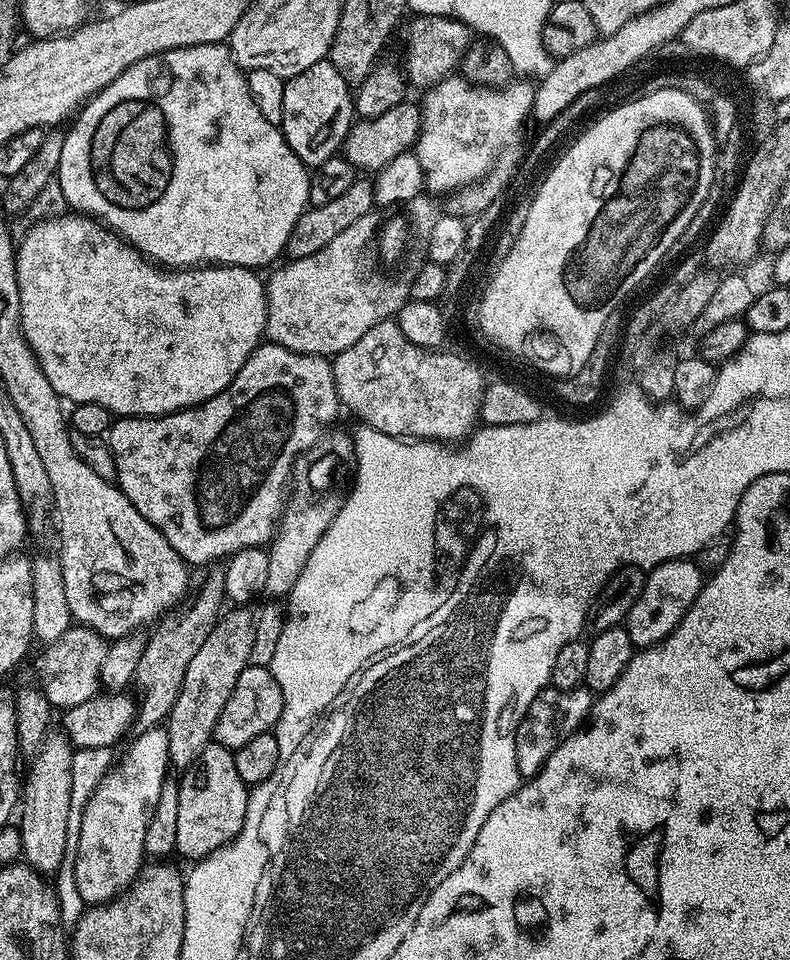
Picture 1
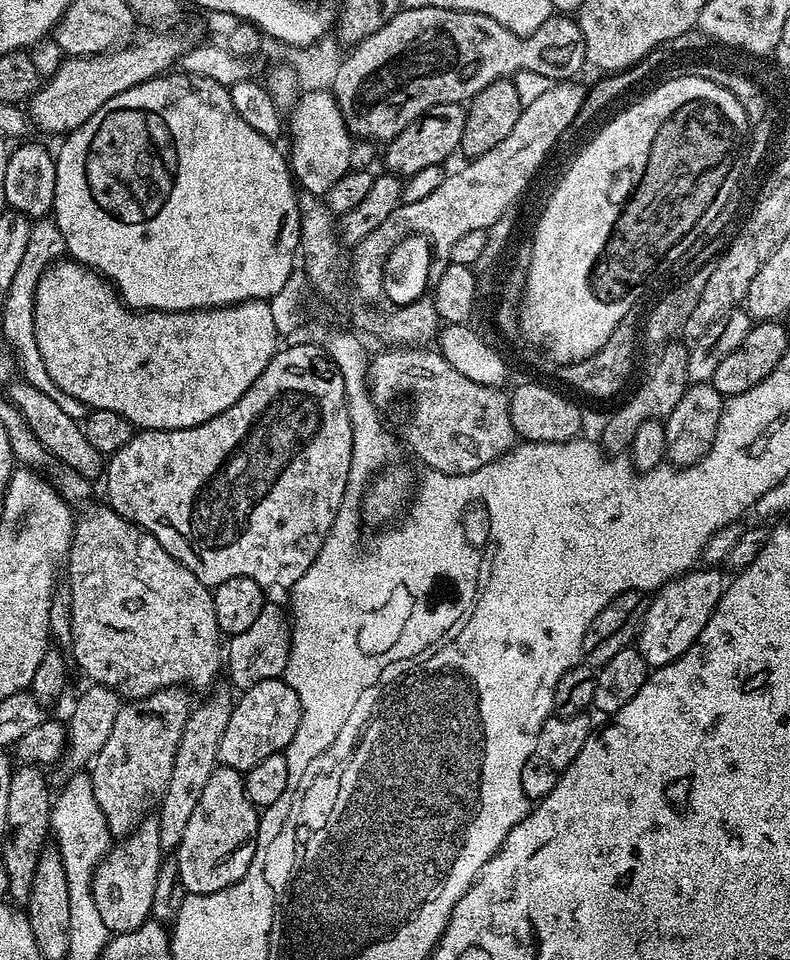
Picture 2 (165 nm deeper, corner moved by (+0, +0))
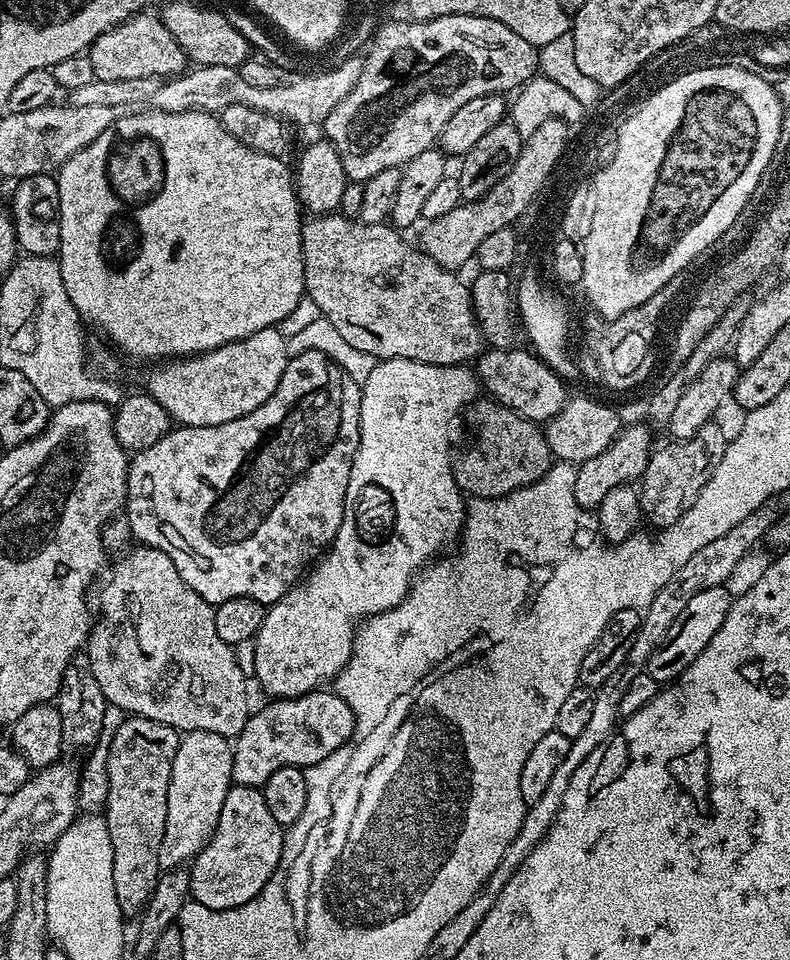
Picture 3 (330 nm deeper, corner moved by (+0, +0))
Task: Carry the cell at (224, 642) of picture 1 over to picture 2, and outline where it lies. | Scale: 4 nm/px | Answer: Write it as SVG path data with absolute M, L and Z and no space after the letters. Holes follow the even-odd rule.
M213 691L209 700L193 707L186 718L186 726L182 726L182 738L178 741L178 750L174 754L174 770L170 770L168 789L158 801L158 838L161 849L175 850L182 842L182 834L186 831L186 822L194 806L198 806L198 798L202 798L202 789L210 774L218 766L218 742L222 742L222 733L226 731L226 722L230 722L234 696L228 692Z

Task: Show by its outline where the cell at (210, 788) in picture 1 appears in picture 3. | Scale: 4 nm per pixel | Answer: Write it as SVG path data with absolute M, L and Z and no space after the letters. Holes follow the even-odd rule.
M232 784L226 794L226 800L222 802L222 814L218 814L218 822L212 831L212 837L204 843L204 849L195 860L191 861L192 877L188 887L191 899L210 910L230 910L250 902L250 898L259 894L262 886L266 886L266 882L274 874L282 858L284 834L285 829L278 822L274 822L274 817L270 815L261 789Z

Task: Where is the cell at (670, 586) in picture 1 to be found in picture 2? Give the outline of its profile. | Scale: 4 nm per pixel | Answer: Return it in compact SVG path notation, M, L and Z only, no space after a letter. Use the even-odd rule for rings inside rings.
M700 566L675 576L649 599L644 621L634 641L634 647L640 651L649 669L666 666L690 650L698 634L702 634L702 626L710 622L710 614L714 614L724 593L726 576L724 580L723 575L725 573L715 567Z

